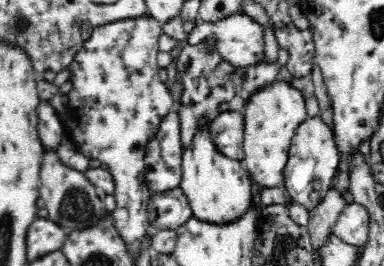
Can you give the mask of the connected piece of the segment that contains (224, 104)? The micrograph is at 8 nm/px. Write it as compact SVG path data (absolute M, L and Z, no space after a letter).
M206 38L196 47L186 45L178 50L178 61L176 69L178 78L183 82L183 92L180 99L180 106L177 107L180 114L180 135L182 136L183 147L186 147L196 133L198 118L210 118L213 120L224 111L243 111L246 103L254 93L274 83L280 72L280 65L268 63L256 65L250 68L234 68L231 64L224 63L224 60L214 50L212 39Z

